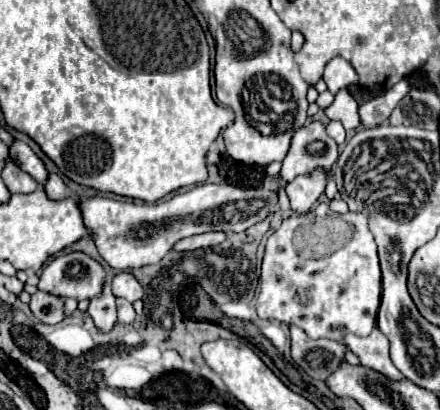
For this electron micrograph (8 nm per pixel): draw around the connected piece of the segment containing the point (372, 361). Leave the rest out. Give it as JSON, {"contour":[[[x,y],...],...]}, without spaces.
{"contour":[[[378,327],[366,337],[346,335],[344,343],[352,349],[352,353],[356,353],[360,357],[364,367],[374,369],[376,373],[382,373],[392,381],[404,381],[404,375],[390,359],[388,339],[382,335],[382,331]]]}

